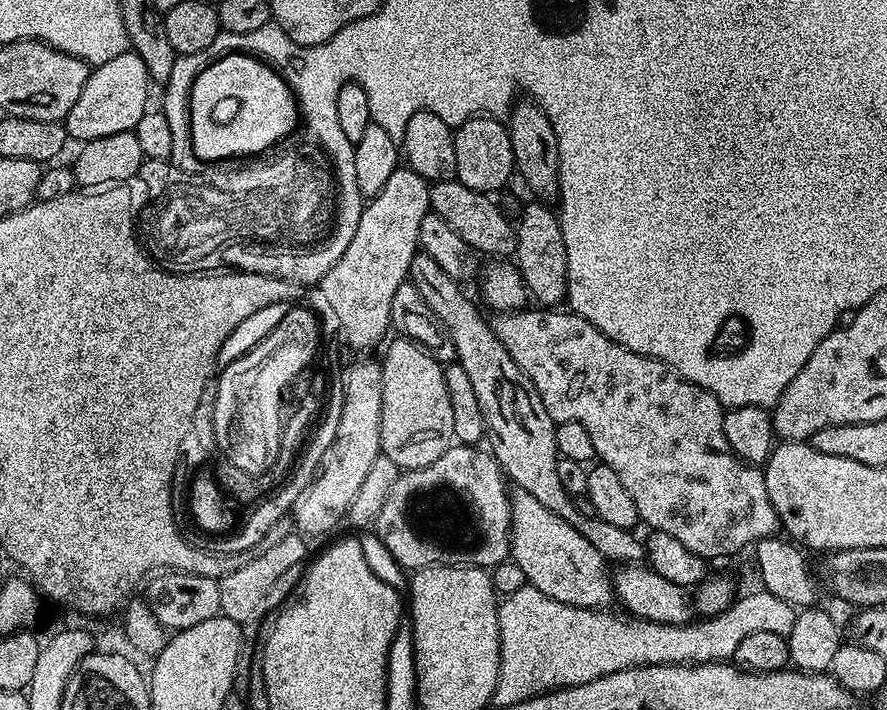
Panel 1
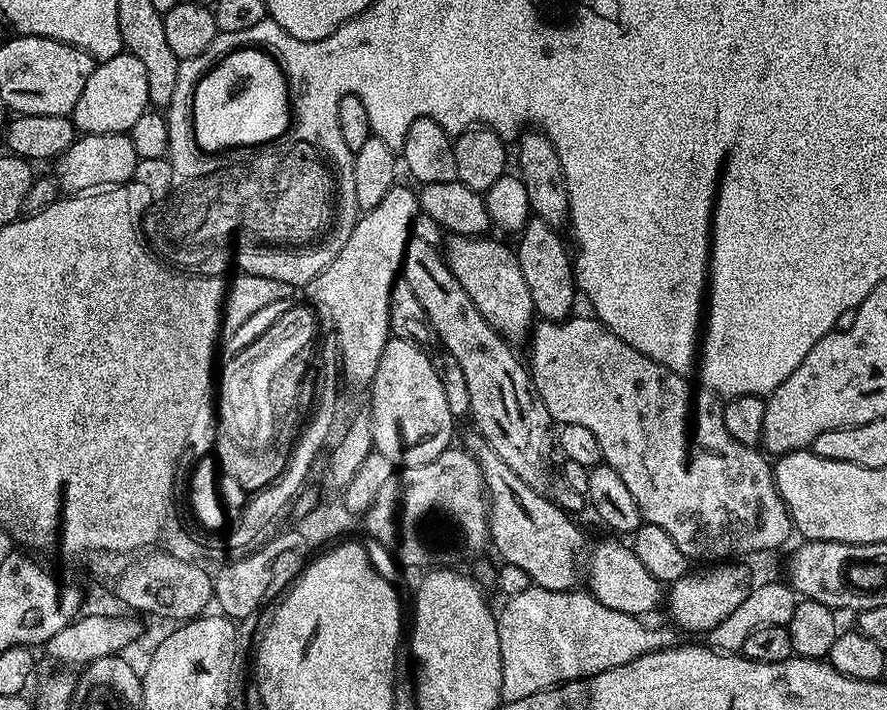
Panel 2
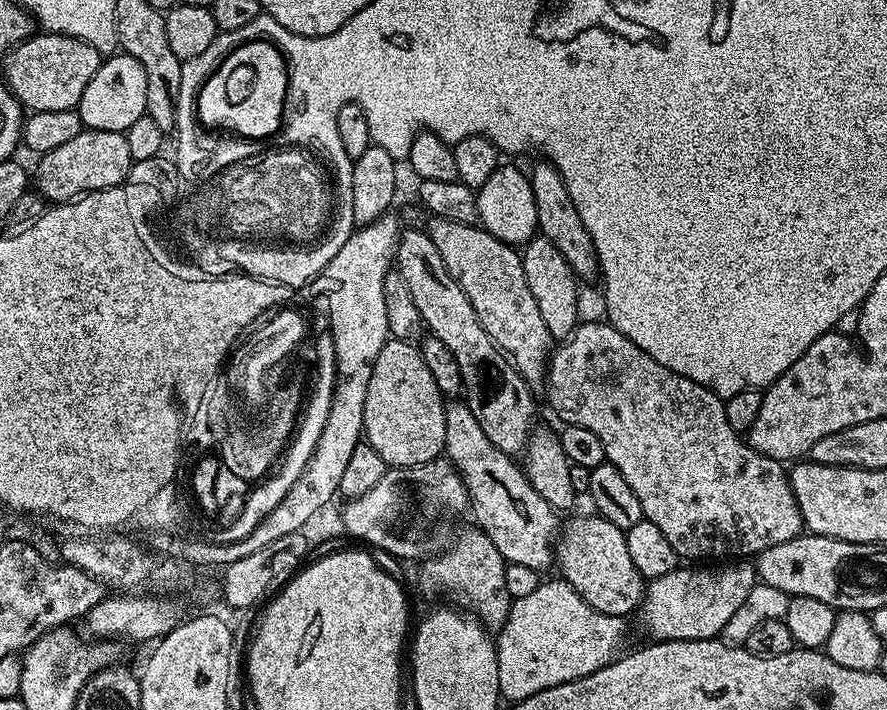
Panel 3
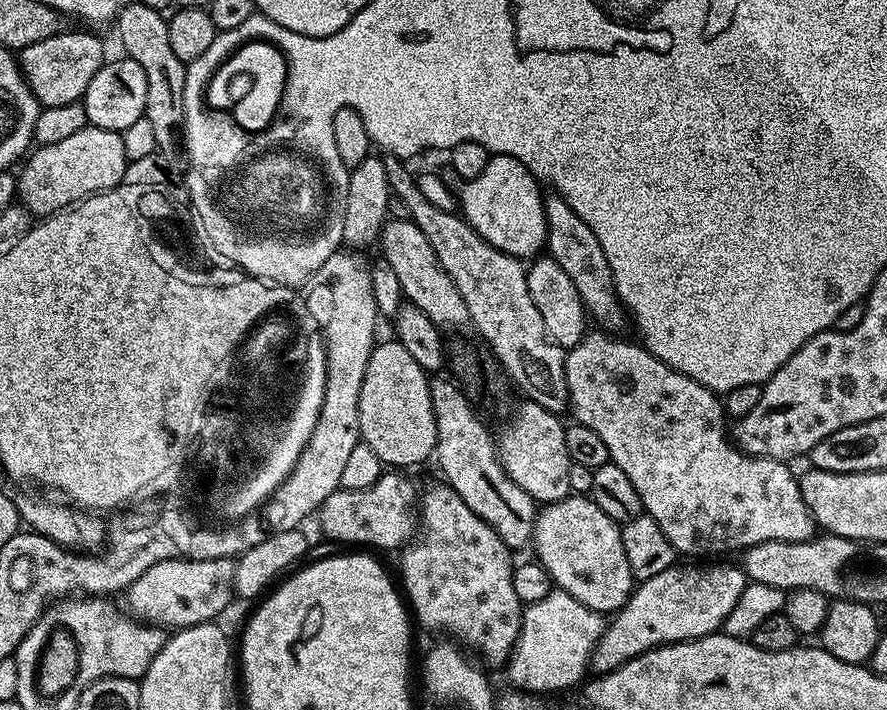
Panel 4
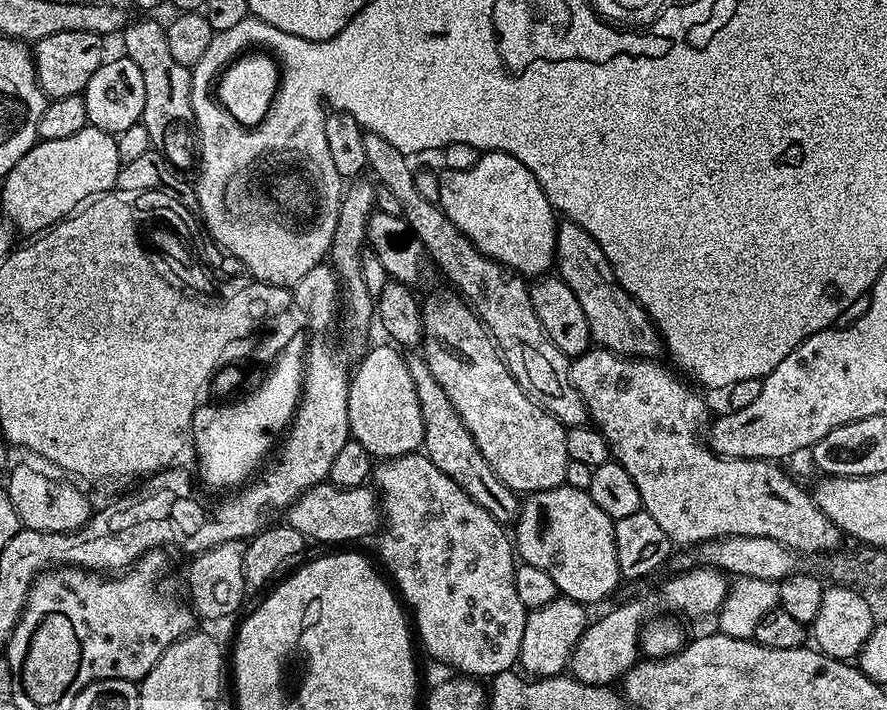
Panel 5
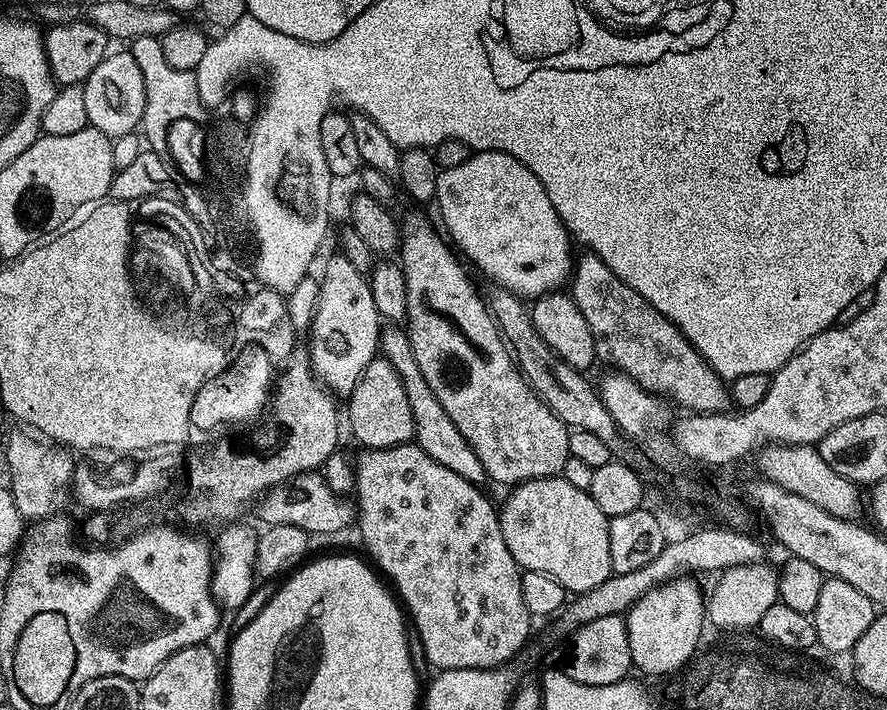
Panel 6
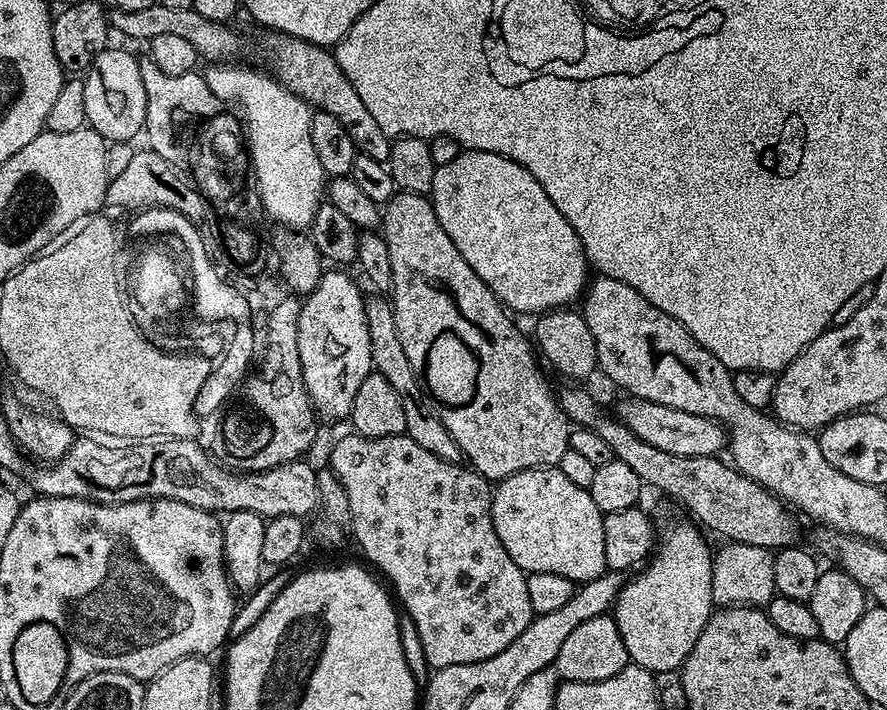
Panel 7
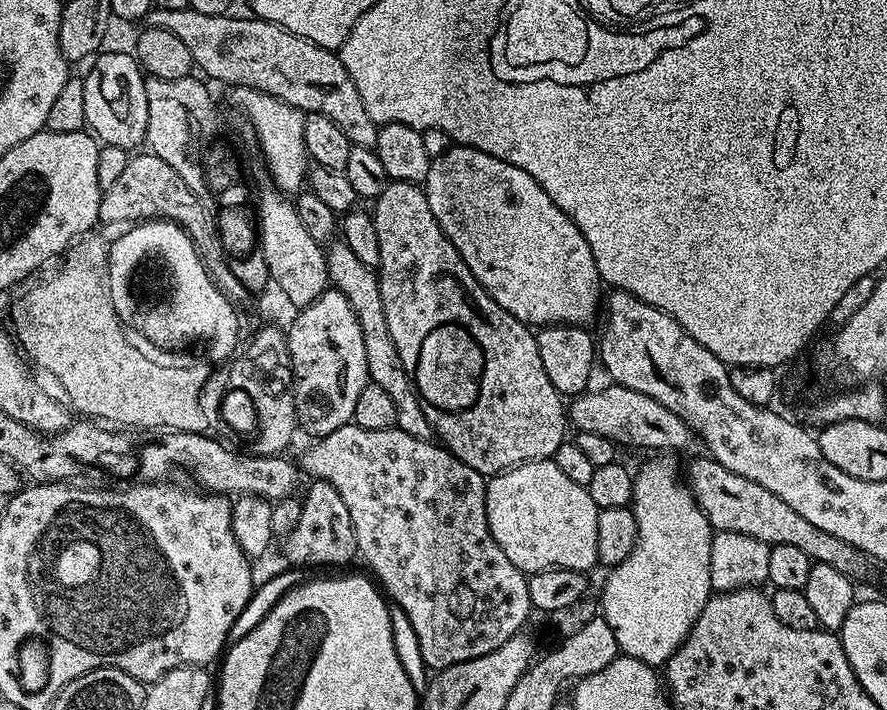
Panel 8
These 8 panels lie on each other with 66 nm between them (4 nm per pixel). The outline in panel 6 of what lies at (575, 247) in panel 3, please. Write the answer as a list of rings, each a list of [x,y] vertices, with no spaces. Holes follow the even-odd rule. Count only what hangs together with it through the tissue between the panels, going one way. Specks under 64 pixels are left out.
[[[585,251],[584,256],[577,255],[570,277],[570,294],[574,302],[578,302],[578,310],[586,317],[586,323],[590,325],[590,334],[594,334],[594,350],[596,359],[609,369],[626,374],[636,384],[641,384],[648,392],[655,392],[658,396],[667,398],[673,405],[681,404],[684,410],[692,414],[701,412],[722,412],[730,404],[730,388],[725,381],[721,380],[718,373],[709,366],[698,354],[698,350],[691,342],[681,334],[678,326],[670,322],[638,290],[626,286],[602,258],[598,258],[590,251]]]

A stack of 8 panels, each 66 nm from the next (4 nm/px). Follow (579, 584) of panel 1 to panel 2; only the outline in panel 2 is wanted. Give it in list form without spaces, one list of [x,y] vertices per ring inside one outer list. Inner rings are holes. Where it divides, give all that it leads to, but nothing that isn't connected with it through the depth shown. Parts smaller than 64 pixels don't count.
[[[469,431],[468,437],[462,441],[463,447],[471,452],[478,466],[482,470],[484,487],[488,497],[488,525],[490,527],[490,544],[497,550],[500,560],[503,563],[519,566],[529,574],[533,585],[540,586],[552,591],[566,591],[573,589],[576,585],[578,570],[578,558],[584,542],[584,538],[579,528],[574,524],[575,520],[553,499],[550,499],[545,493],[533,490],[527,486],[522,478],[515,474],[514,470],[507,466],[498,454],[494,454],[492,447],[480,437],[479,432]]]

